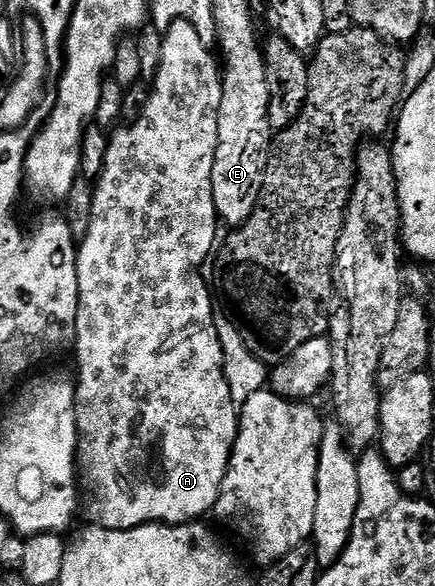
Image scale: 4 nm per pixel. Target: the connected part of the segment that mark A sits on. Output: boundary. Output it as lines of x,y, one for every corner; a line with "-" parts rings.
180,18
163,31
162,60
156,79
150,84
151,93
138,120
121,125
111,131
106,148
106,164
102,176
95,179
92,195
94,212
90,216
90,228
86,236
79,239
76,251
78,268
78,324
76,325
76,468
78,486
82,491
82,510
88,513
88,522
104,526
108,530
132,530
135,526
146,526
158,522
180,526
184,522
203,519
216,509
216,501
222,488
222,480
228,471
232,445
236,443
236,432
240,428
238,409
232,403
230,385
223,374
223,350
215,328
218,315
214,309
214,294
209,283
200,275
200,265
209,261
216,242
218,219
214,208
214,156
218,148
218,116
222,104
222,66
217,55
208,51
204,38
199,34
197,23

